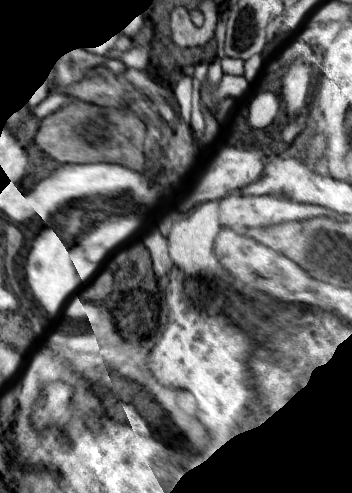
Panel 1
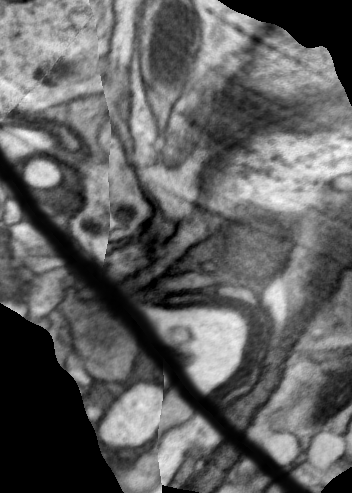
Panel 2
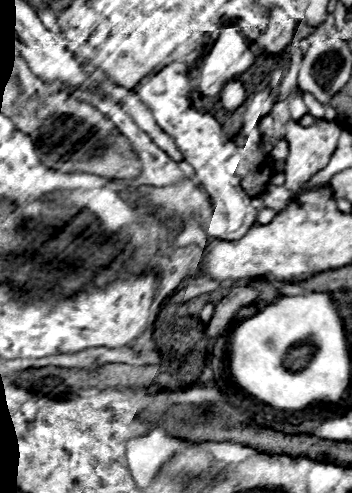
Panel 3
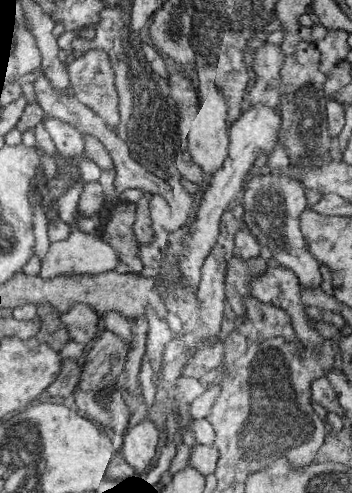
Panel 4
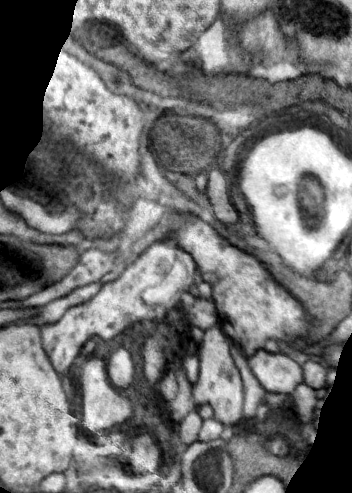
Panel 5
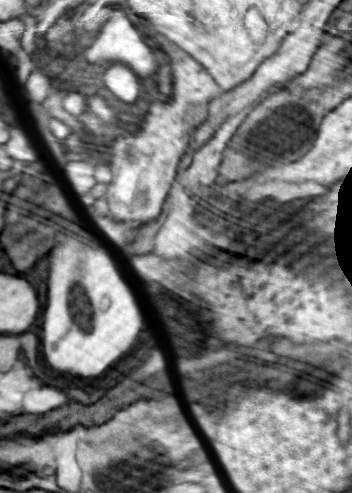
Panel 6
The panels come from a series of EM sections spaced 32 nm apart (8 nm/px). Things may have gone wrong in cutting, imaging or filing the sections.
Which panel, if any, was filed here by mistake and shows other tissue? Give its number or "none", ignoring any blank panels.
4

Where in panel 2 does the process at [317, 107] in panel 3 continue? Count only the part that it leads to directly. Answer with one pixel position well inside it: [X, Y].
[14, 212]

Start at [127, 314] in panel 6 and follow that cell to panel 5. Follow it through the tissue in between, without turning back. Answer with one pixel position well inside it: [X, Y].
[310, 194]

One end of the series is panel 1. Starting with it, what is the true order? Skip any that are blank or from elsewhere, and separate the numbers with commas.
1, 2, 6, 5, 3

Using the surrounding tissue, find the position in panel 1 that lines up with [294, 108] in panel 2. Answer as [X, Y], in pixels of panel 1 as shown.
[290, 357]

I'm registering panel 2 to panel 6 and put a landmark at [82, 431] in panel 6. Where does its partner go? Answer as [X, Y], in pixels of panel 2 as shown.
[264, 408]

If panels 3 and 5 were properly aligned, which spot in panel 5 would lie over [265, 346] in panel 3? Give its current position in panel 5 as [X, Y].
[275, 185]

